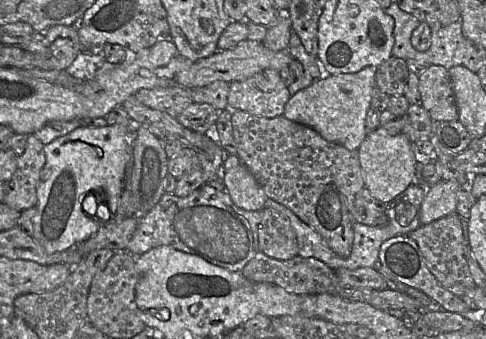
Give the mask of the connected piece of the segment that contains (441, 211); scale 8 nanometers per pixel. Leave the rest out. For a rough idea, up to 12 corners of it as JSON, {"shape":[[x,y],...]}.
{"shape":[[456,180],[431,186],[421,204],[420,224],[455,212]]}

